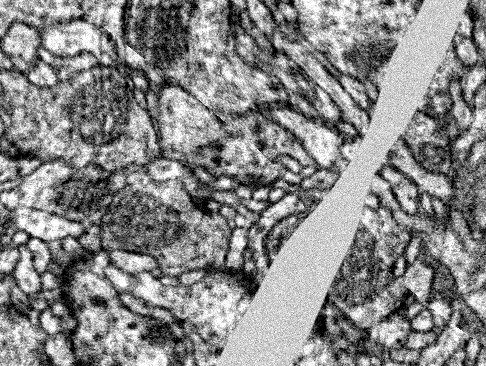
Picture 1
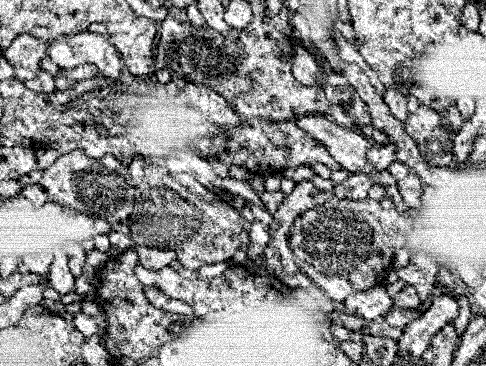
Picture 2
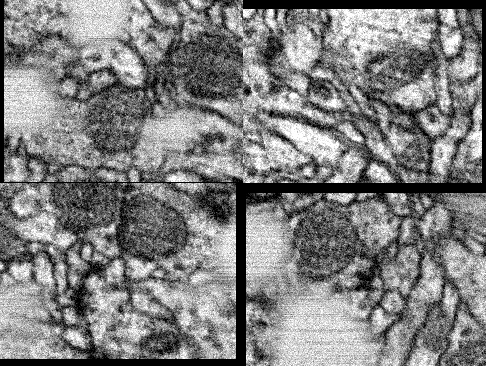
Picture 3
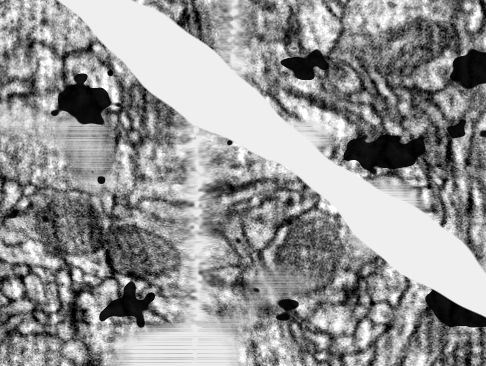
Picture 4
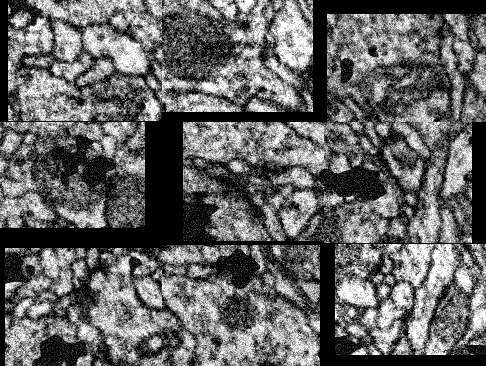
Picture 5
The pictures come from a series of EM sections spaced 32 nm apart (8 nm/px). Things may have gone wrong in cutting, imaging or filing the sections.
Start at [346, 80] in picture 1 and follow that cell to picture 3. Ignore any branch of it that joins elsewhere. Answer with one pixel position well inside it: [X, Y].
[382, 111]

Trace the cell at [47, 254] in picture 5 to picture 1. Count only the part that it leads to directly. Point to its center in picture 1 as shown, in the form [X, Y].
[28, 280]

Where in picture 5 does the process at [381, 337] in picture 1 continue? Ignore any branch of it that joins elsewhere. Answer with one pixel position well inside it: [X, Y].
[353, 291]

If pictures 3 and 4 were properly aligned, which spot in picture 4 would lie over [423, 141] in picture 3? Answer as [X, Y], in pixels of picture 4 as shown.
[441, 123]

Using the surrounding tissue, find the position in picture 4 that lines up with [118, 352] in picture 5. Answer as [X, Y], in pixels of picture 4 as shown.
[109, 365]

